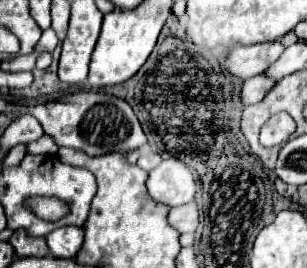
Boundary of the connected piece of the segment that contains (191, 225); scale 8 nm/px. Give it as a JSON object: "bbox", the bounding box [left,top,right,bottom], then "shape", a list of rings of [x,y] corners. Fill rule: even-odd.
{"bbox":[169,201,199,233],"shape":[[[193,201],[187,205],[170,208],[169,225],[171,227],[175,227],[179,233],[193,233],[197,229],[199,213],[197,213],[197,205]]]}

